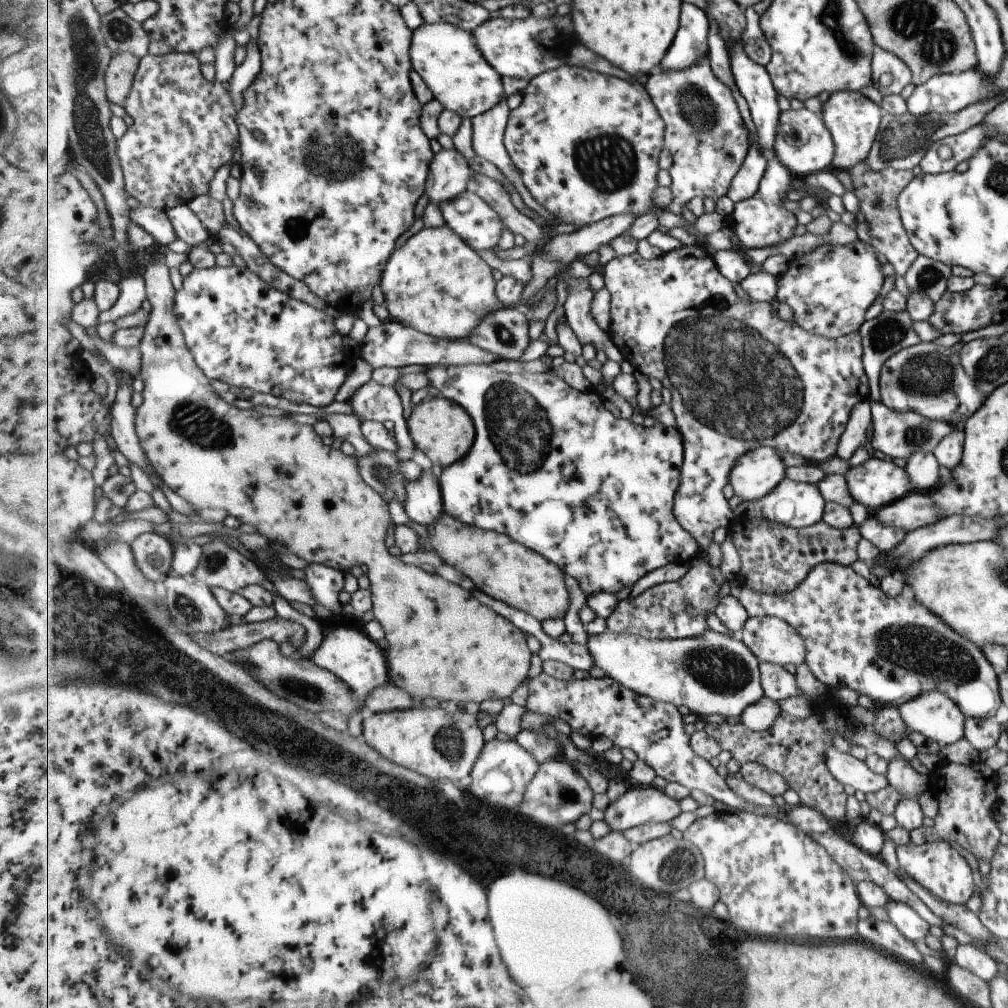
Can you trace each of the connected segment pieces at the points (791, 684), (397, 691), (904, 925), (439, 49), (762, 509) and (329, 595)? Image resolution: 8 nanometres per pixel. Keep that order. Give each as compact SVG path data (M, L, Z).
M761 661L761 670L766 697L775 701L777 705L782 700L804 695L804 690L798 686L796 674L784 668L784 665Z
M394 682L385 684L367 696L361 713L367 719L378 713L414 708L411 700L413 696L410 695L403 692Z
M890 899L885 906L891 924L894 924L908 940L918 942L928 936L930 926L913 908Z
M452 23L424 24L413 38L413 63L447 109L465 118L476 118L496 108L505 99L505 77L490 64L481 43L465 28Z
M788 476L785 482L774 492L760 500L743 501L737 508L737 516L750 516L752 520L772 520L778 524L787 524L794 528L804 528L816 524L825 516L825 497L818 485L800 482Z
M314 563L305 570L305 573L305 581L309 585L315 600L333 611L334 614L340 614L340 610L342 610L340 594L344 590L346 572L336 570L332 566L326 566L326 564L317 565Z

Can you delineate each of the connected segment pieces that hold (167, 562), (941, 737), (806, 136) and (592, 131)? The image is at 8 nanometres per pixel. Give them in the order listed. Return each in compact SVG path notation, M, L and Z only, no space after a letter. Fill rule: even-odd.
M148 532L139 536L132 544L138 568L147 580L166 580L174 566L177 555L176 544L160 532Z
M938 690L924 692L897 707L909 733L919 732L941 747L964 738L965 716Z
M804 107L797 111L790 109L782 114L781 128L778 132L776 152L778 158L798 176L808 176L830 168L834 158L834 142L824 126L822 117Z
M564 65L562 68L548 71L536 78L531 79L530 86L525 90L523 103L512 111L509 120L509 126L505 136L506 146L514 159L514 164L521 170L525 184L529 191L544 208L552 214L552 217L564 222L584 228L585 226L596 224L597 222L612 218L621 214L636 214L643 216L645 214L658 214L659 225L672 228L684 228L685 225L694 228L694 223L687 221L683 214L674 214L667 208L660 208L657 204L657 192L661 187L658 184L658 174L662 170L661 158L662 152L666 150L666 131L668 126L665 117L662 116L657 104L654 102L645 81L634 82L626 80L623 77L606 74L586 67Z

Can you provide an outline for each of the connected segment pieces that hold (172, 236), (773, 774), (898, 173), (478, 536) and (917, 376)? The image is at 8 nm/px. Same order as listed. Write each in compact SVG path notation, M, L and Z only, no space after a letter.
M141 204L137 209L132 209L132 220L152 233L159 244L169 246L179 239L176 228L167 212Z
M762 762L746 763L742 766L742 773L747 782L765 790L772 797L784 796L792 788L784 774L768 768Z
M866 161L857 164L856 167L848 171L854 184L854 194L860 202L860 210L855 214L856 234L858 239L874 248L876 252L884 254L888 263L894 267L894 275L884 280L882 290L874 304L868 308L865 320L876 318L880 312L884 311L882 304L887 294L895 288L894 282L897 276L904 276L912 262L918 258L918 252L914 250L908 238L908 234L902 224L899 210L899 194L910 184L915 177L911 170L894 170L894 168L883 168L872 172L870 166L866 166Z
M448 513L428 530L428 546L436 550L447 564L463 572L485 594L532 614L542 623L550 618L566 618L572 604L567 572L549 557L506 533L464 524Z
M934 341L921 342L894 353L882 365L879 374L879 391L881 402L888 408L898 412L916 412L930 420L946 420L952 424L965 424L966 419L972 416L985 401L985 396L976 388L974 380L964 372L961 366L960 354L952 347L938 346Z

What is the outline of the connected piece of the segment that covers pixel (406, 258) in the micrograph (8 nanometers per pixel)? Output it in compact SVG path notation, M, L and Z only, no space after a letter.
M450 225L444 228L423 228L409 238L390 259L381 288L389 309L391 319L403 322L442 340L469 340L482 323L498 312L498 308L506 308L498 298L497 282L494 280L493 266L490 266L477 249L465 241Z

